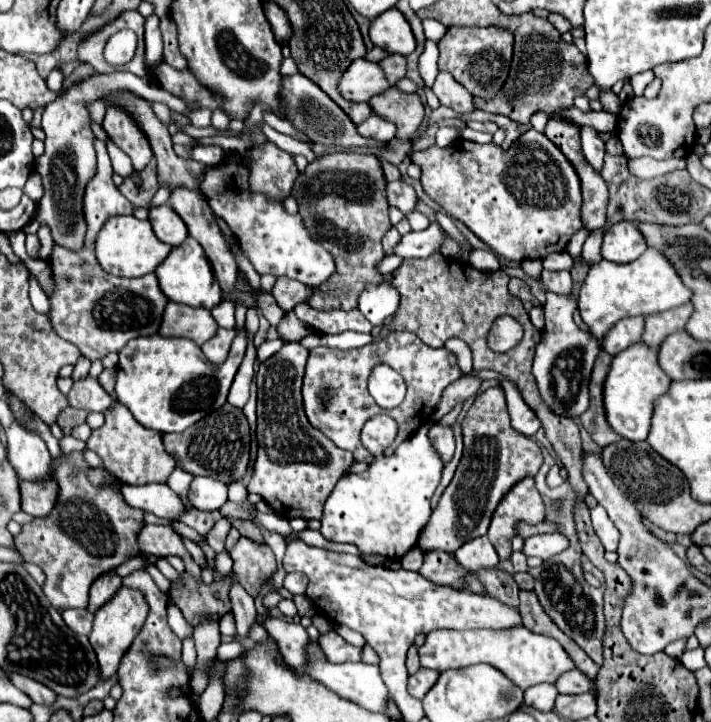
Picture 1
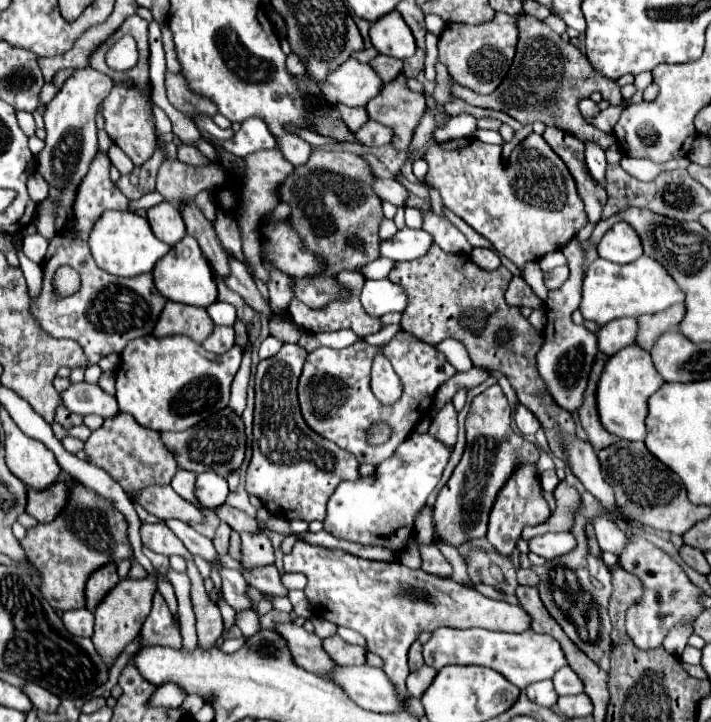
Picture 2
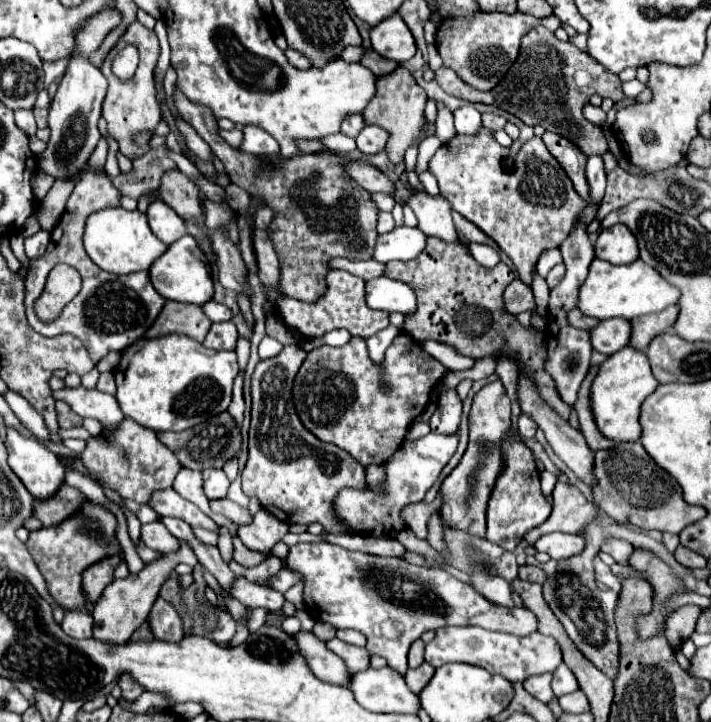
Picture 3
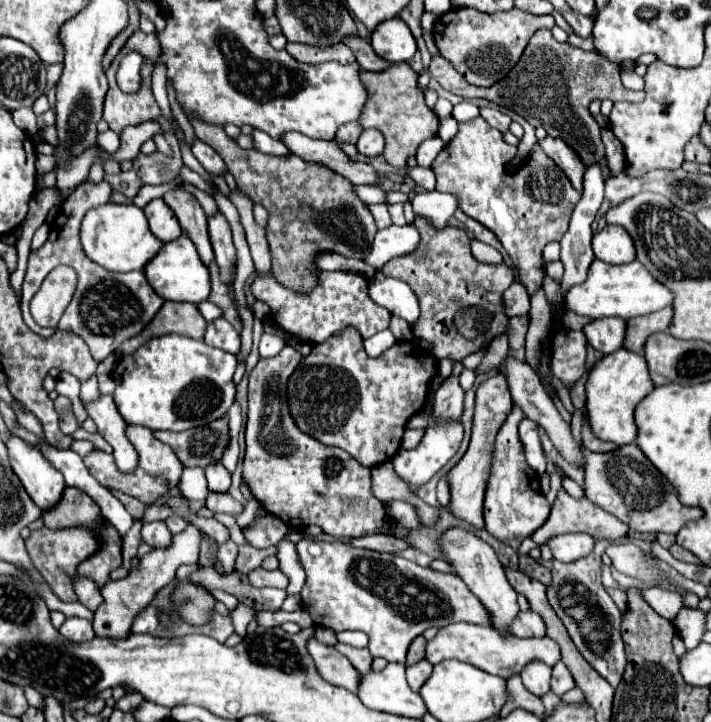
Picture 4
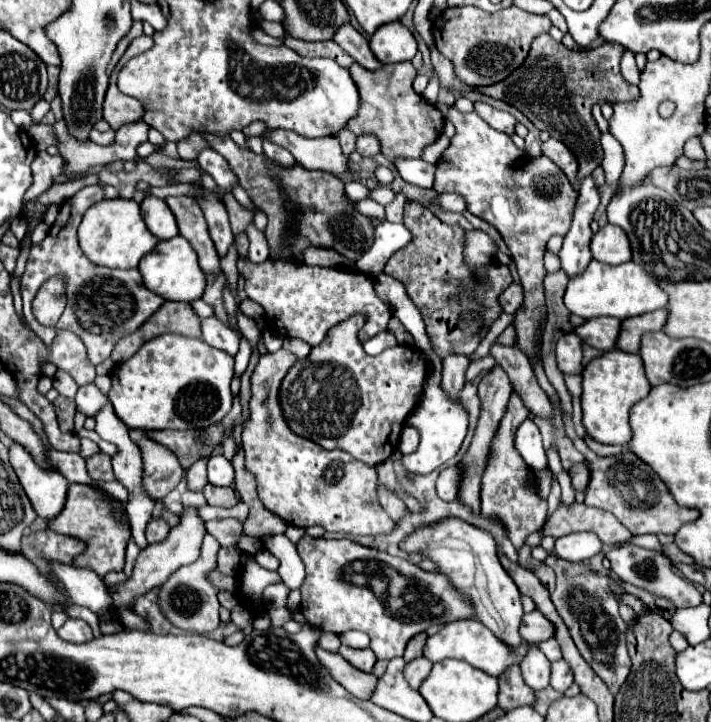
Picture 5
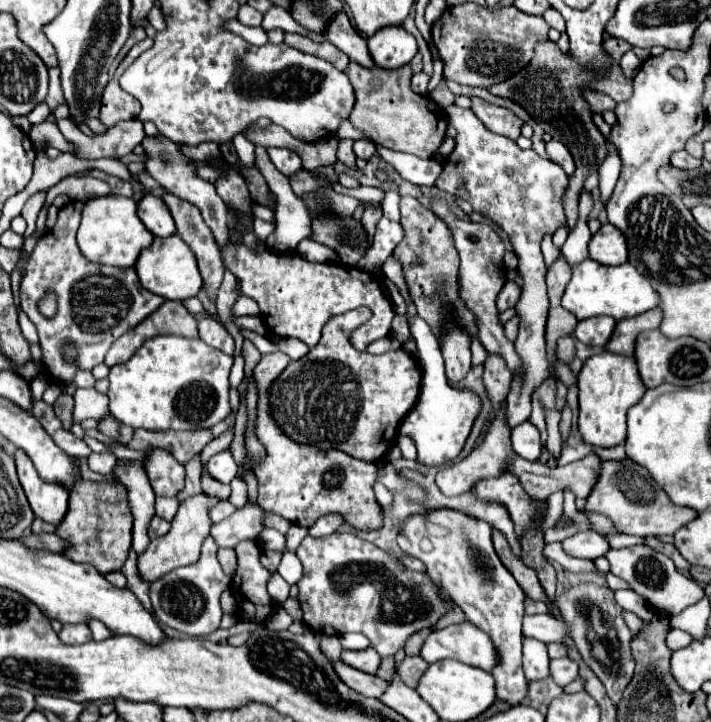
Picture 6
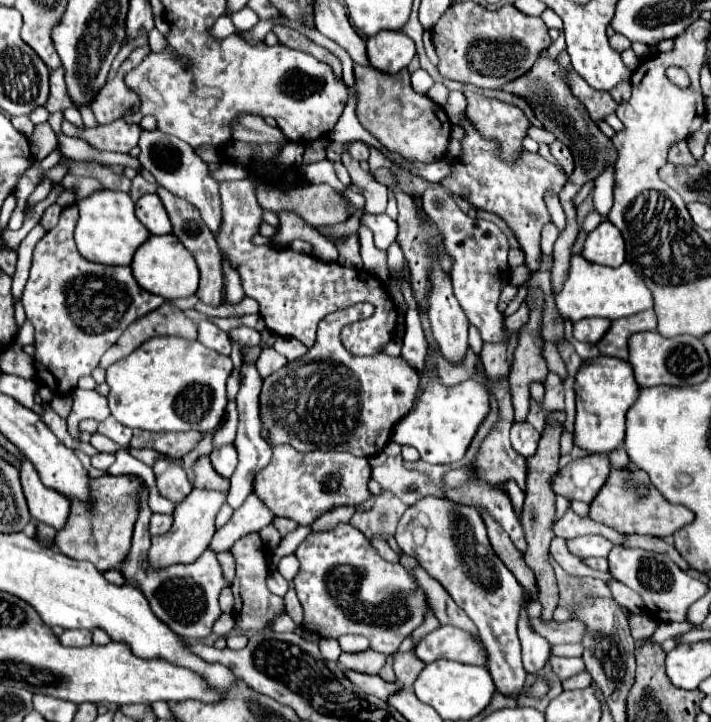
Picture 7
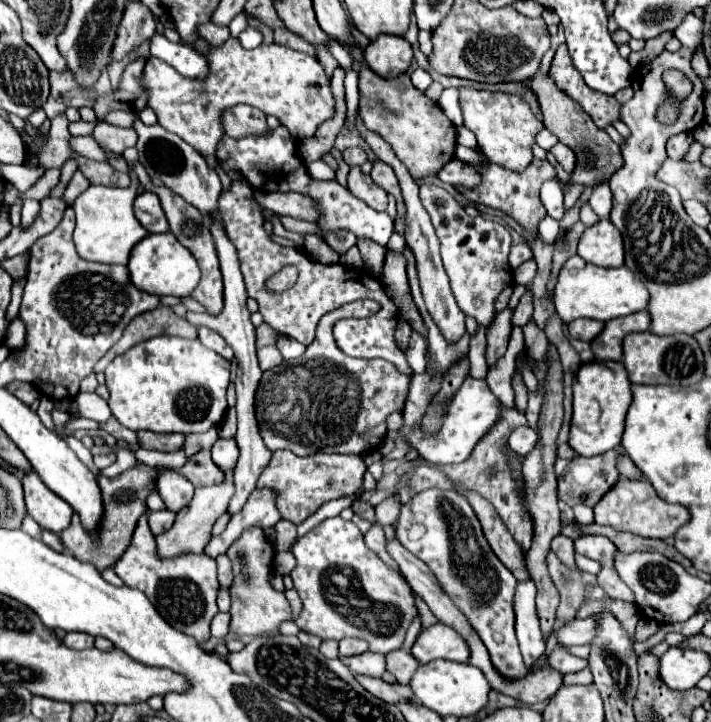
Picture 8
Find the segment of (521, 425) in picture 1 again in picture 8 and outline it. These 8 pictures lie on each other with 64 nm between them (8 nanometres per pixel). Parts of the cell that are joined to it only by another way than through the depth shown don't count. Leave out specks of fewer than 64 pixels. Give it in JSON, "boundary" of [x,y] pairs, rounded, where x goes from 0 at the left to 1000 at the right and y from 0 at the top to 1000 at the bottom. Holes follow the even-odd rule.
{"boundary":[[[726,593],[720,596],[717,607],[714,607],[714,618],[729,629],[729,632],[740,632],[751,618],[754,618],[754,609],[757,609],[757,601],[754,596],[748,593]]]}

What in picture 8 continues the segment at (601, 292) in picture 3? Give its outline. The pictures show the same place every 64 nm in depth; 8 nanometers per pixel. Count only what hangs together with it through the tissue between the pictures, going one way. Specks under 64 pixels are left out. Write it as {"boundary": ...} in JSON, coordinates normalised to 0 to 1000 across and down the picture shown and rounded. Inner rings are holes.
{"boundary":[[[805,355],[796,360],[796,366],[785,380],[785,391],[779,399],[779,424],[785,438],[796,449],[810,440],[833,440],[833,443],[855,446],[861,440],[909,429],[911,402],[880,368],[844,371],[821,363],[816,355]]]}

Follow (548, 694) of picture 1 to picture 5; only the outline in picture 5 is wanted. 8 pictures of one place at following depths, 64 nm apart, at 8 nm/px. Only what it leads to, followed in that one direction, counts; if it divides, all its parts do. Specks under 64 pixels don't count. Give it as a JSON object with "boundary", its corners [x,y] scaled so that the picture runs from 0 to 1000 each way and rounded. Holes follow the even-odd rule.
{"boundary":[[[754,895],[743,898],[740,909],[731,917],[731,925],[734,925],[737,945],[748,956],[759,956],[774,947],[774,914]]]}

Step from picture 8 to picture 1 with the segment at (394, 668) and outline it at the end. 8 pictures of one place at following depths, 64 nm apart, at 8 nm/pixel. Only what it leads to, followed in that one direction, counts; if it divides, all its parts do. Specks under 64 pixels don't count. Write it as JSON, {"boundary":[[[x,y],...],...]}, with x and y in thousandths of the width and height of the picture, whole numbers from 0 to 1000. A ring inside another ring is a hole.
{"boundary":[[[591,925],[585,934],[579,934],[577,939],[574,939],[574,958],[582,964],[582,967],[588,967],[588,970],[594,970],[596,964],[599,964],[599,958],[610,950],[610,945],[616,942],[616,931],[613,928],[605,928],[605,925]]]}

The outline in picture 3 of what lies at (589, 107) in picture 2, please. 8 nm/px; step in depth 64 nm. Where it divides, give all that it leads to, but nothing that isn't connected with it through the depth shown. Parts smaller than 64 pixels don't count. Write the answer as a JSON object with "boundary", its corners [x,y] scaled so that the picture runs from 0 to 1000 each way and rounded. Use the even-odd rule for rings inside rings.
{"boundary":[[[824,147],[821,150],[821,161],[830,166],[830,169],[835,169],[835,172],[850,172],[852,169],[852,158],[850,158],[850,152],[847,150],[835,150],[835,147]]]}

